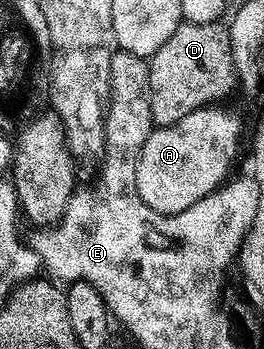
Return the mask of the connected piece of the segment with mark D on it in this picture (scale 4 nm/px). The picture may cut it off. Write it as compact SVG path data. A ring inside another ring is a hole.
M183 23L178 30L149 58L150 70L150 110L155 126L175 125L184 115L192 115L192 111L207 108L217 97L222 97L232 85L232 66L230 64L230 47L225 32L217 29L217 24L194 25Z

